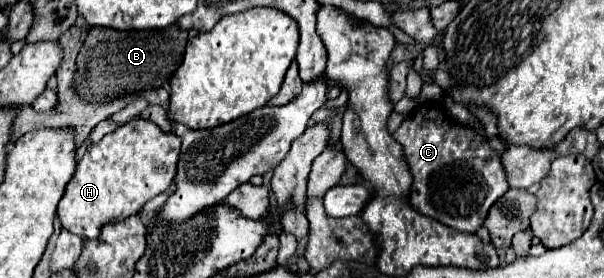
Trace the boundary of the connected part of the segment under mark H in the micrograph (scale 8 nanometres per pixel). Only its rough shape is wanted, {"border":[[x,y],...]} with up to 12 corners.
{"border":[[132,120],[86,150],[56,210],[94,240],[172,184],[180,138]]}

